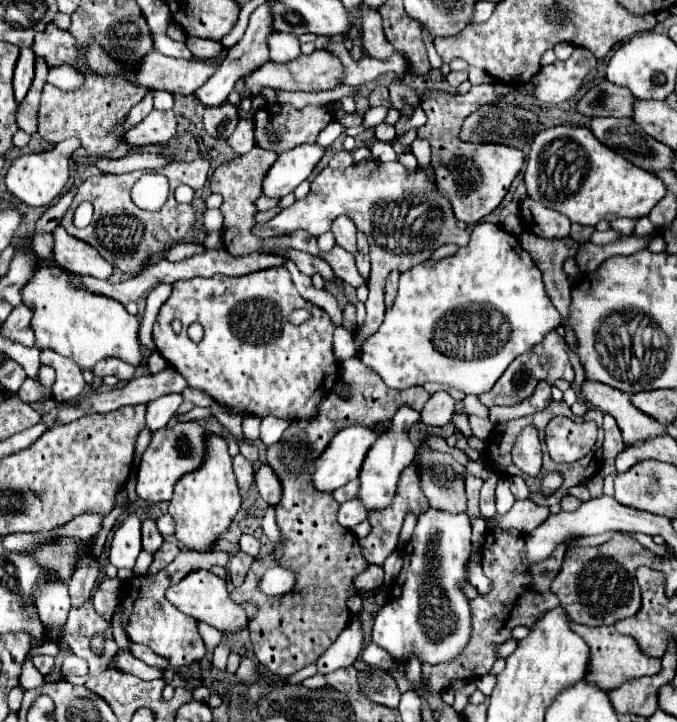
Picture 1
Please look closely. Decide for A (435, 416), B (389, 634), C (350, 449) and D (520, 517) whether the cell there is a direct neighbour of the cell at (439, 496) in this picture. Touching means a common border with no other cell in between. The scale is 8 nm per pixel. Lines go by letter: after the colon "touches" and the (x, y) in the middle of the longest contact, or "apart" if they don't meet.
A: apart
B: touches (446, 511)
C: apart
D: apart

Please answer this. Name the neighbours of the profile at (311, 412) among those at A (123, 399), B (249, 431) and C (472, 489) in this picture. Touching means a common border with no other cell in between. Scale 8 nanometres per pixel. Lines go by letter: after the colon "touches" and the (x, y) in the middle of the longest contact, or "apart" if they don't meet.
A: touches (179, 373)
B: touches (253, 415)
C: apart

